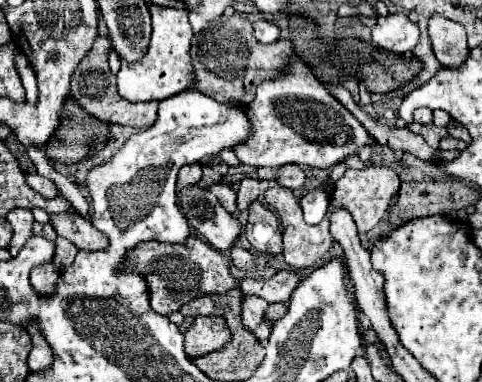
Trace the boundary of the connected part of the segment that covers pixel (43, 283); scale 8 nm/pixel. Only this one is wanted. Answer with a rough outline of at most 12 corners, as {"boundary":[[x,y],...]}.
{"boundary":[[52,262],[36,266],[30,282],[38,294],[50,294],[58,280]]}

